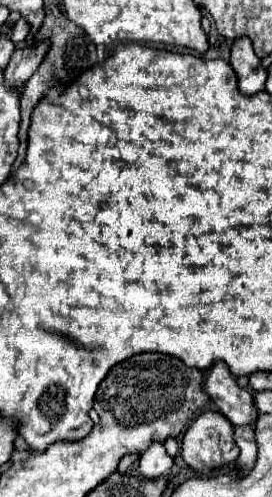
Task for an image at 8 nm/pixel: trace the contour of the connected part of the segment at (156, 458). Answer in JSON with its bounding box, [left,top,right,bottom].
[140,441,174,479]

